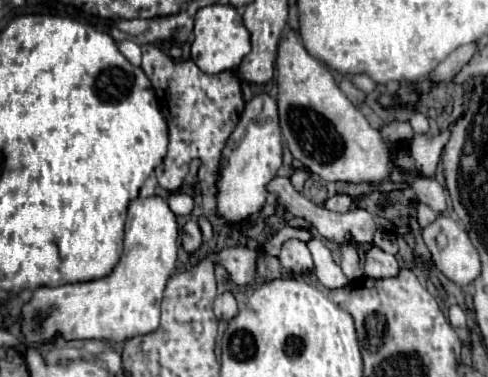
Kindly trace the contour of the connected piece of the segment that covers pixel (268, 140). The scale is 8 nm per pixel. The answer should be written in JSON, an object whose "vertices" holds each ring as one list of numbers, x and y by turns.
{"vertices":[[261,93,247,101,245,111,235,131,231,133,227,147,223,149,221,179,217,181,219,215,233,223,259,211,267,197,265,185,277,173,281,163,283,159,281,159,281,129,277,119,277,99,271,97,269,93]]}

